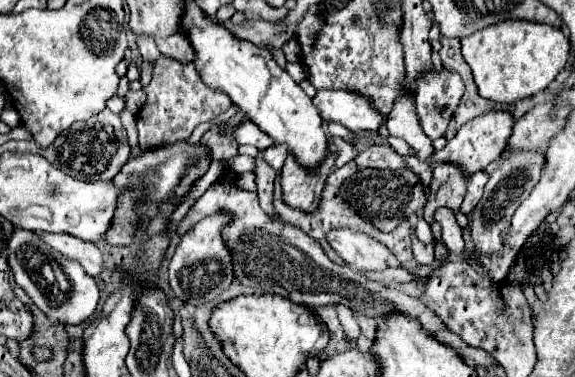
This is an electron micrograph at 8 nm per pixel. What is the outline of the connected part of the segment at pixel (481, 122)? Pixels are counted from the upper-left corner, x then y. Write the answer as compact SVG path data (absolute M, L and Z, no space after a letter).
M492 110L488 114L482 114L482 116L476 116L474 120L466 122L458 134L442 148L434 154L434 160L438 162L454 162L458 164L466 174L474 174L482 168L486 168L490 162L494 162L502 150L506 148L506 140L512 132L512 126L514 126L514 116L510 110Z

